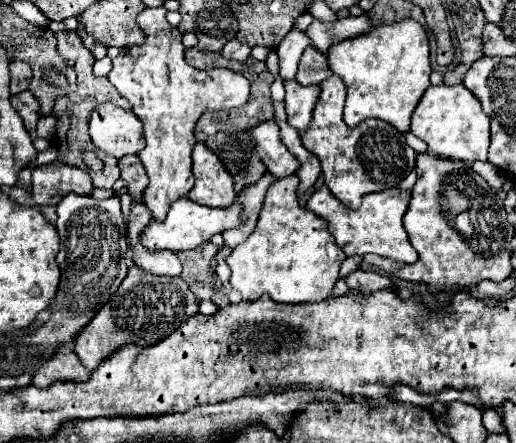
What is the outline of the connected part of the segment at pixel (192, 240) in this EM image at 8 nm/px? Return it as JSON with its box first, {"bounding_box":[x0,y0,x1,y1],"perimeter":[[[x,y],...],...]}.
{"bounding_box":[140,198,242,254],"perimeter":[[[180,198],[170,204],[168,216],[164,220],[154,220],[154,218],[150,220],[150,224],[140,234],[140,244],[150,252],[170,250],[178,254],[184,250],[194,250],[204,242],[208,242],[214,234],[220,234],[228,228],[236,228],[240,224],[240,212],[242,212],[242,206],[238,202],[234,202],[230,208],[210,208],[210,206],[194,204],[188,198]]]}

